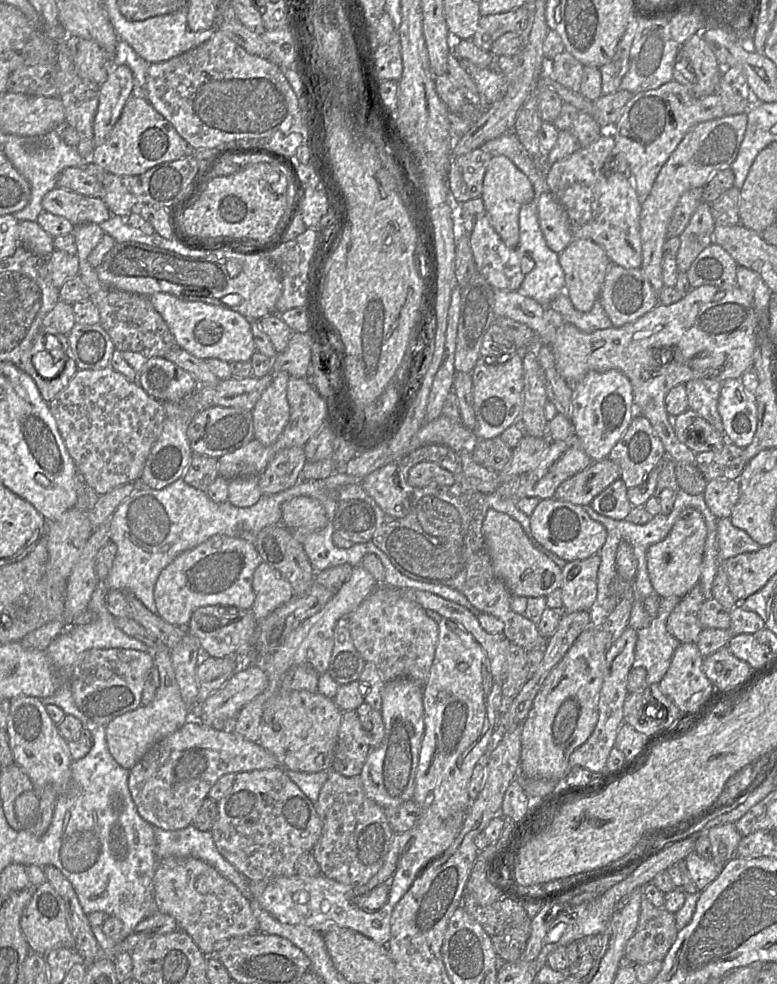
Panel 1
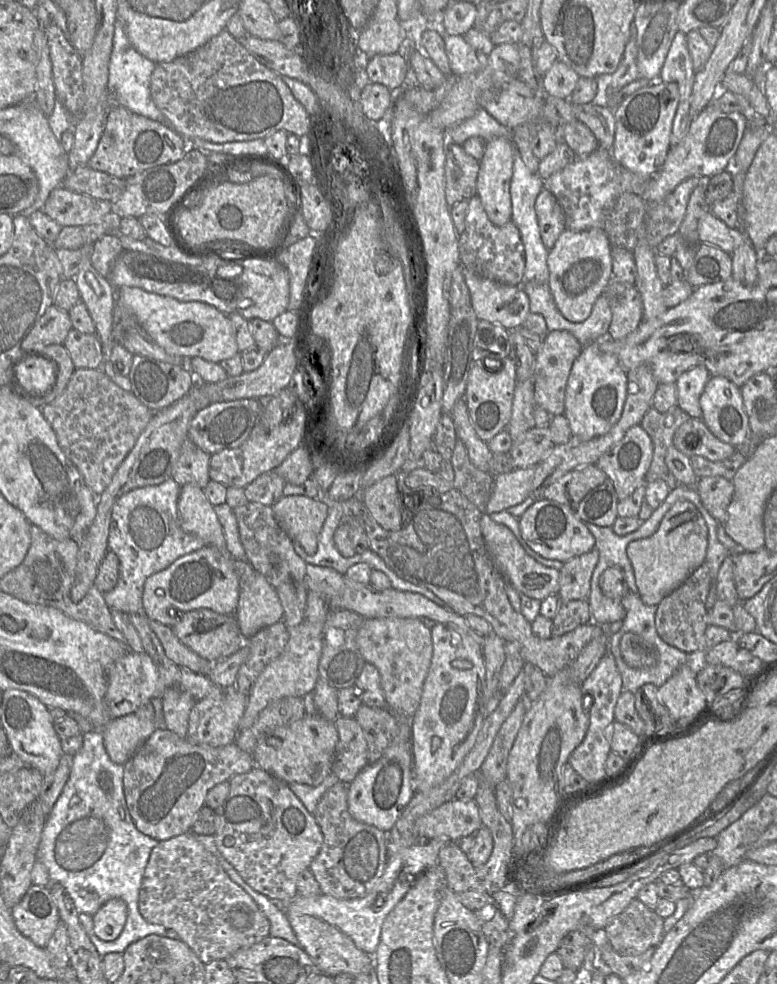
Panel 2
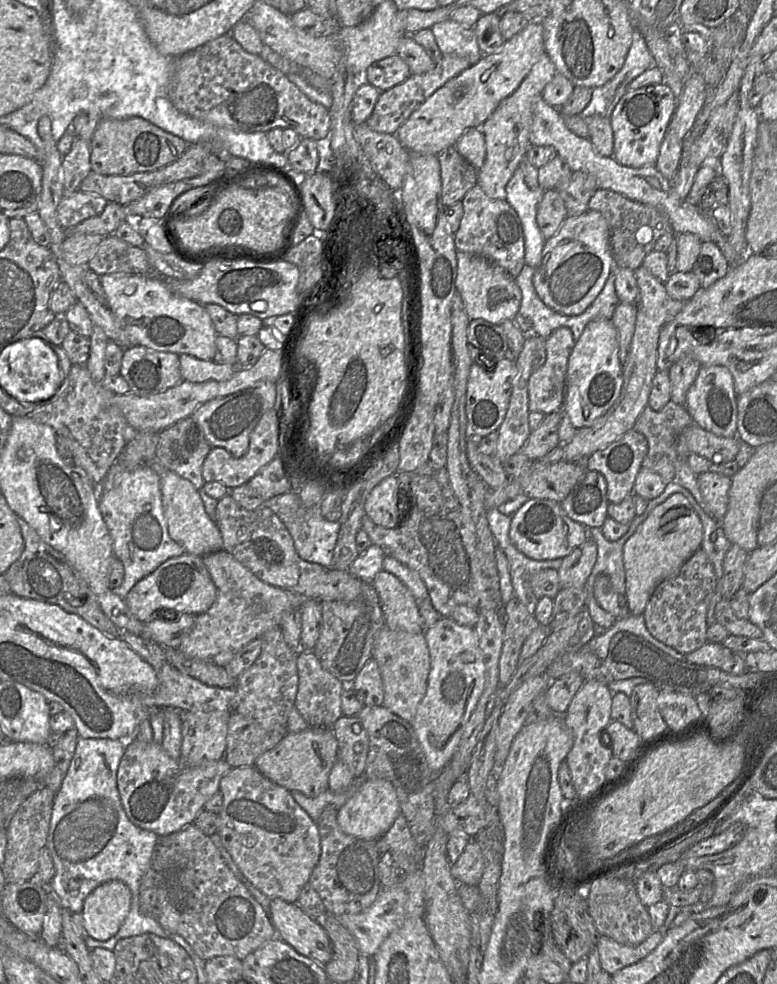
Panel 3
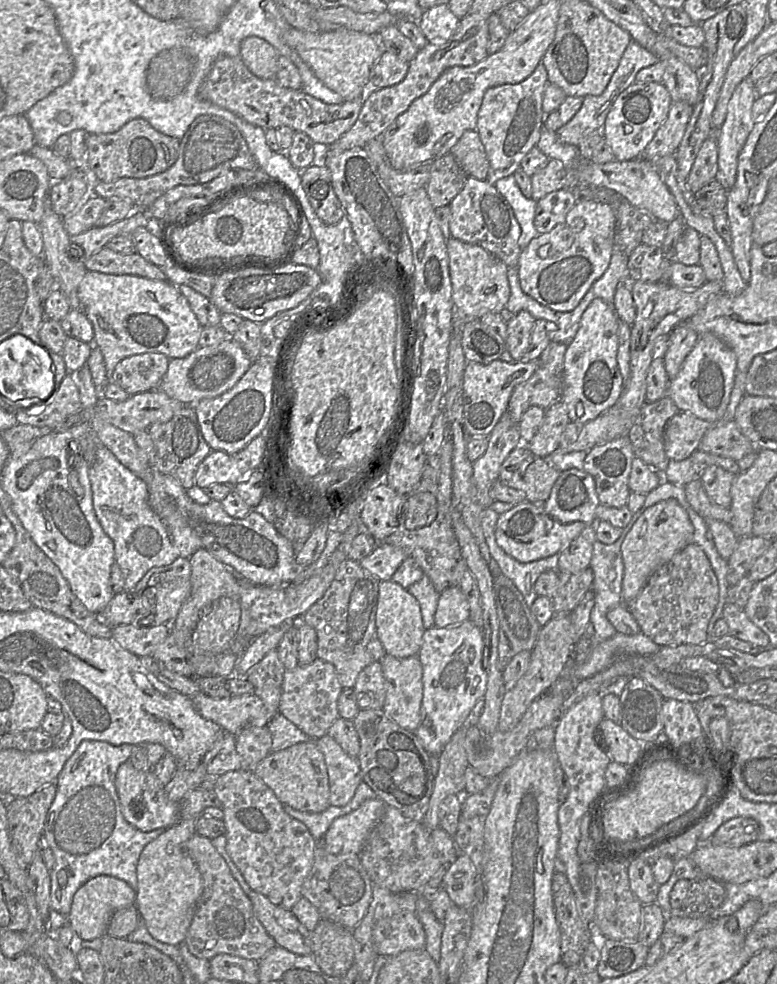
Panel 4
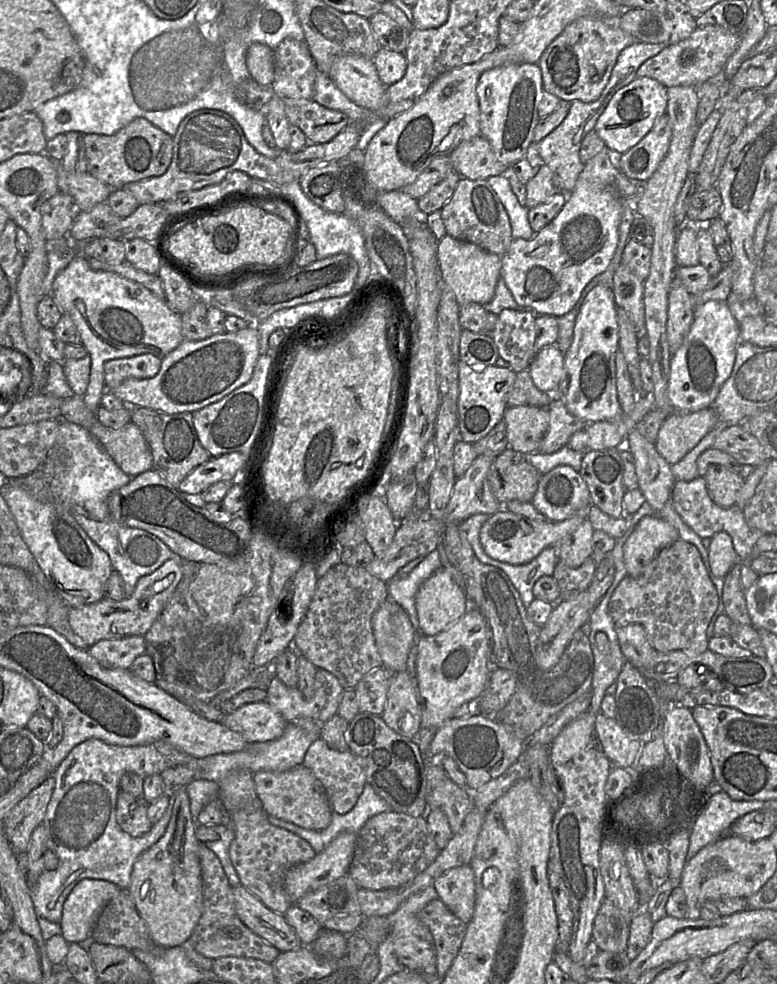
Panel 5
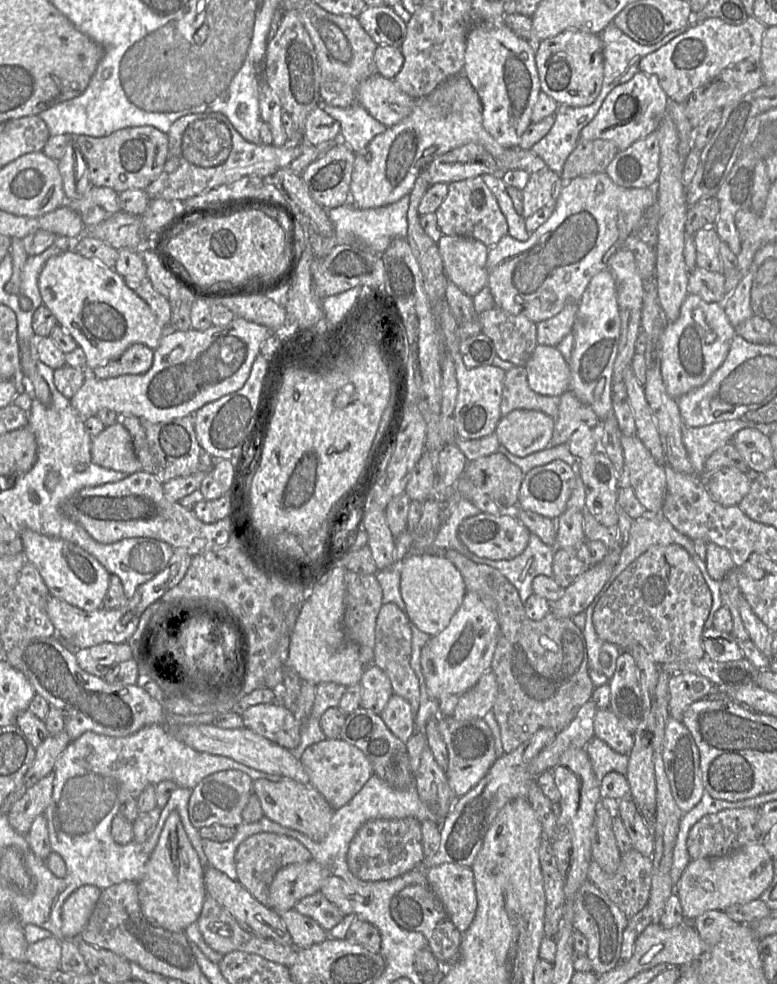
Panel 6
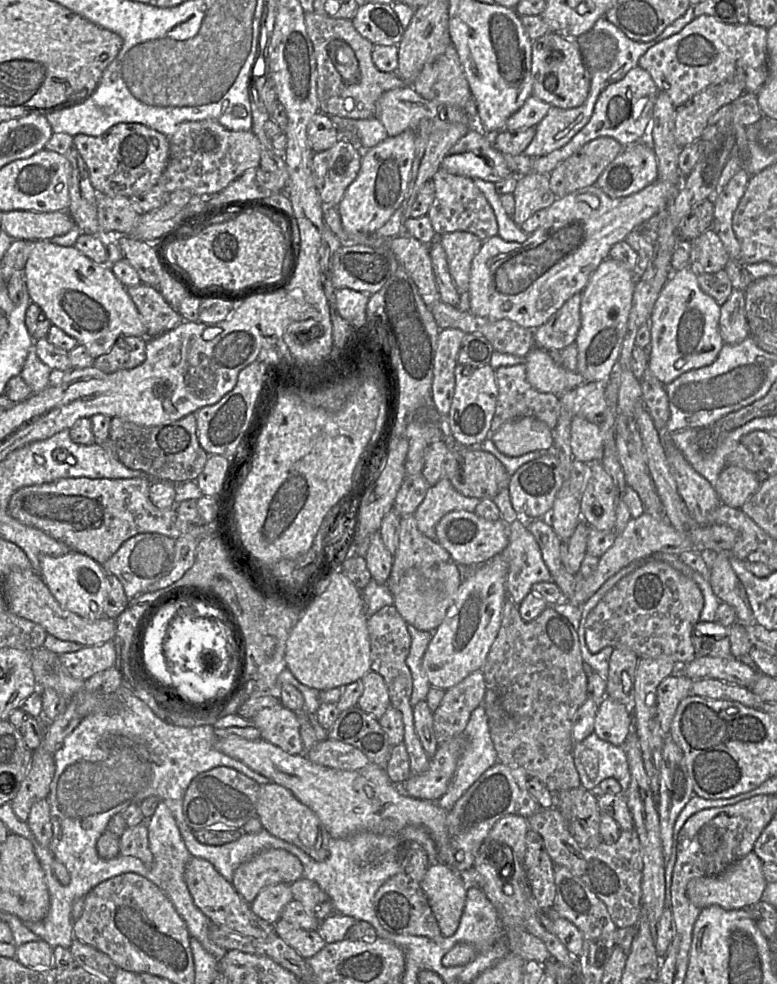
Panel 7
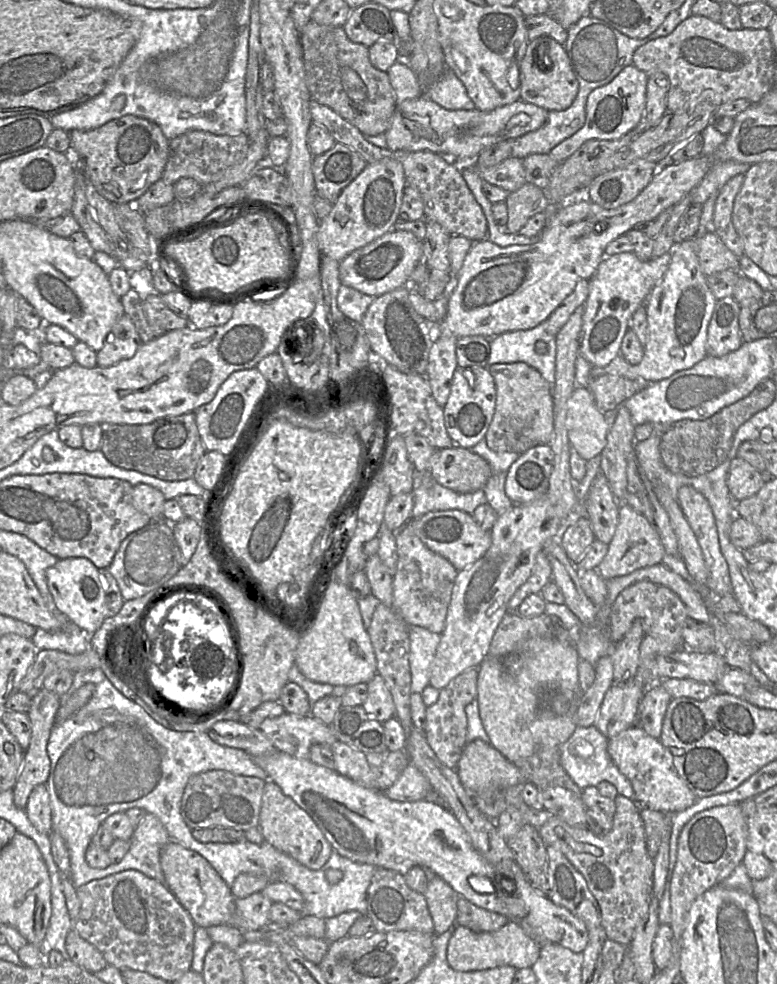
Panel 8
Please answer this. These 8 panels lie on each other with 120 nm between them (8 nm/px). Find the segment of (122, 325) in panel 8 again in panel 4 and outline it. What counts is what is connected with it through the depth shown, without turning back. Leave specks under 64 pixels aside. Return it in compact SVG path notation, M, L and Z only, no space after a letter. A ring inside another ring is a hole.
M142 353L125 357L117 363L111 382L129 395L156 390L167 372L170 359L162 353Z

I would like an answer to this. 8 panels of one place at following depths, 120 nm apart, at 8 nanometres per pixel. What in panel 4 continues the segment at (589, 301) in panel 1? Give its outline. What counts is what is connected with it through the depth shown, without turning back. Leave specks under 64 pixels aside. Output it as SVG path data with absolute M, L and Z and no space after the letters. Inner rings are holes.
M580 198L565 220L522 249L516 266L521 289L541 305L570 312L607 270L615 248L616 215L607 203Z

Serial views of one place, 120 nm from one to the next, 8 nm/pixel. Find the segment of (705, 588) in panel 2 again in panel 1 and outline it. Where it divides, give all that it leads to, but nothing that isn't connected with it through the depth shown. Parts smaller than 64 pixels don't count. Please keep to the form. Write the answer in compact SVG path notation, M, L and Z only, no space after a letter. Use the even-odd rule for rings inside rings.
M698 583L670 613L666 629L681 643L697 644L698 637L703 630L699 612L704 601L704 594Z

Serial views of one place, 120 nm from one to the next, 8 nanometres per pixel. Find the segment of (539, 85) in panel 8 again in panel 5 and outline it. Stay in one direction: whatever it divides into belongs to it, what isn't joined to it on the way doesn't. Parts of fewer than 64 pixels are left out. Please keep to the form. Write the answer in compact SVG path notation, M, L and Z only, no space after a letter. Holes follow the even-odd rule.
M592 16L574 20L550 43L537 63L542 72L544 90L561 101L589 103L597 100L609 81L619 54L636 41L615 20Z

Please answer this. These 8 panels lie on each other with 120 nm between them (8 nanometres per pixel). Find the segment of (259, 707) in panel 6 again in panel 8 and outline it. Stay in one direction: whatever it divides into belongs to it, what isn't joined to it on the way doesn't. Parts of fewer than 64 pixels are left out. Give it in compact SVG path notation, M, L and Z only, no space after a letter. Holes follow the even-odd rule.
M285 712L278 717L266 718L260 730L275 748L295 758L309 758L313 744L331 746L337 741L330 725L314 718L311 713L299 716Z

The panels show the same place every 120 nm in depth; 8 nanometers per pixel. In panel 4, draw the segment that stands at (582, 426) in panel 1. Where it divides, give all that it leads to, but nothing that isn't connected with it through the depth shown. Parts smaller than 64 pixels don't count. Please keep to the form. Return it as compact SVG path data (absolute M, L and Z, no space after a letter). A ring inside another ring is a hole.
M600 298L594 299L584 311L573 341L567 345L561 400L567 407L570 422L585 425L596 419L618 402L625 388L625 381L617 362L619 321L620 319L611 304Z

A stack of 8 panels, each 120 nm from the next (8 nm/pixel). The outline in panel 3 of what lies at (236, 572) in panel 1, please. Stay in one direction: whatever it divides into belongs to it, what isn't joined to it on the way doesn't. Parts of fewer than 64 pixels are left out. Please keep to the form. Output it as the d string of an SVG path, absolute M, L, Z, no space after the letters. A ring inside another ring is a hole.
M182 554L163 562L151 574L138 581L124 598L131 613L142 623L157 618L168 620L180 614L206 612L217 597L217 588L201 556Z

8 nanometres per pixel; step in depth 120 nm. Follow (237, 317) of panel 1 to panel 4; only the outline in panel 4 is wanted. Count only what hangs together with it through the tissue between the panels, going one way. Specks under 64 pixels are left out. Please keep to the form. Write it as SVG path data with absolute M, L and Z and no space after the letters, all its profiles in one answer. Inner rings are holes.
M87 271L77 296L80 309L93 326L94 345L102 352L109 381L115 366L125 357L162 353L169 359L184 358L199 347L202 326L187 299L167 280Z

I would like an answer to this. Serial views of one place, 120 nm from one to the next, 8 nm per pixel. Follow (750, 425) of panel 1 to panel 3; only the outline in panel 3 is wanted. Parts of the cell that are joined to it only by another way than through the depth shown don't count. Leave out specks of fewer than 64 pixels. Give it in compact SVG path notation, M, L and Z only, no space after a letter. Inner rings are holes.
M701 365L696 379L690 386L685 400L685 407L699 427L721 437L737 436L737 400L733 376L721 365Z

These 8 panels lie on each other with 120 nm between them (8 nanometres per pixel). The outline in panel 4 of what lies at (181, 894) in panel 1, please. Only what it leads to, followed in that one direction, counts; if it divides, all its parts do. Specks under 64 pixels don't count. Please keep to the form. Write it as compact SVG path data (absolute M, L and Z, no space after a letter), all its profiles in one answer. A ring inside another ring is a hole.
M197 833L187 842L187 849L203 879L203 892L185 938L189 951L207 960L219 954L260 960L276 943L255 916L251 900L231 874L226 861L209 838Z

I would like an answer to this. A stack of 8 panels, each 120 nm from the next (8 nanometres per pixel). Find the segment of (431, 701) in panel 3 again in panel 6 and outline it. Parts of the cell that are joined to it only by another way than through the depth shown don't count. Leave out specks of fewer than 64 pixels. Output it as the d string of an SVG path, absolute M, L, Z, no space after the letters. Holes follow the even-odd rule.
M466 592L463 602L448 626L430 640L421 652L421 668L429 694L436 700L458 695L473 687L490 670L499 635L494 613L480 596Z

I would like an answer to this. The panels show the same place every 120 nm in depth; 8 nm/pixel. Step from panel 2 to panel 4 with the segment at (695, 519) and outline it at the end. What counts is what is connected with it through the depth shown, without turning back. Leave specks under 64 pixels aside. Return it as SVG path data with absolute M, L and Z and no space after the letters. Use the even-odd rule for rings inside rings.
M671 498L647 508L628 532L621 546L624 563L622 603L627 605L642 591L650 576L675 554L693 543L694 527L687 511Z

